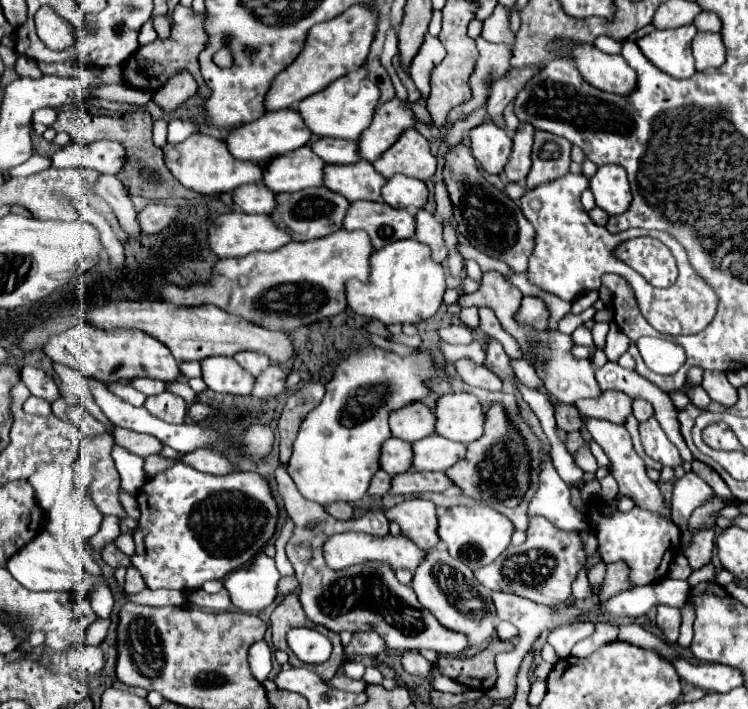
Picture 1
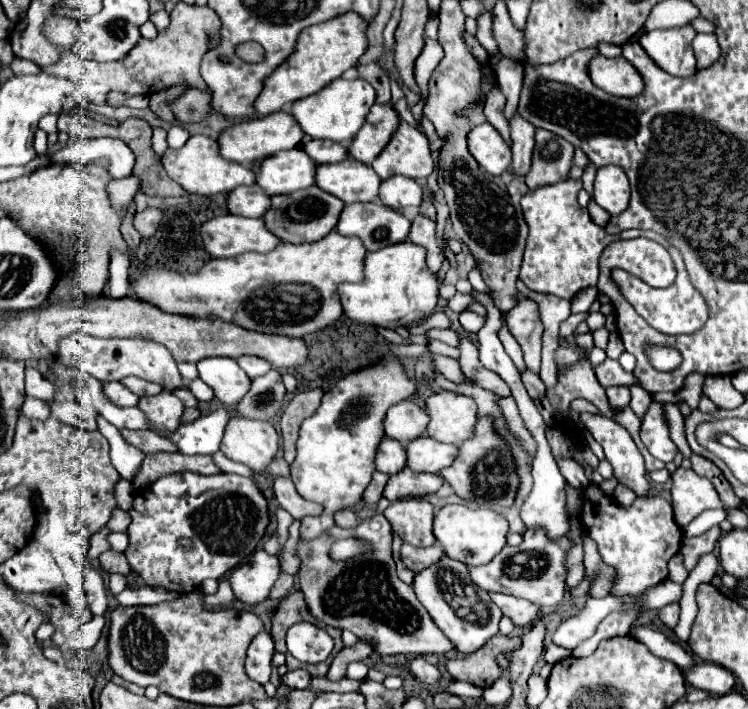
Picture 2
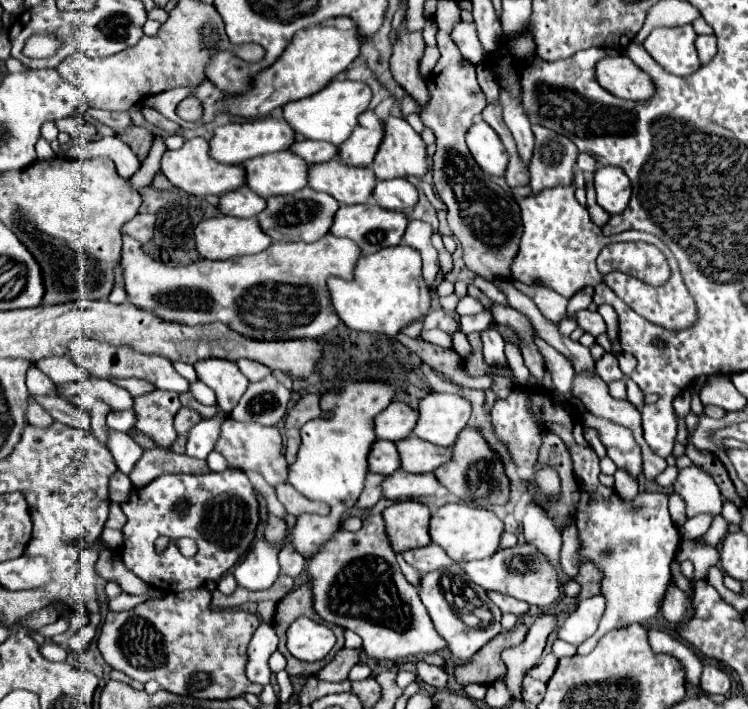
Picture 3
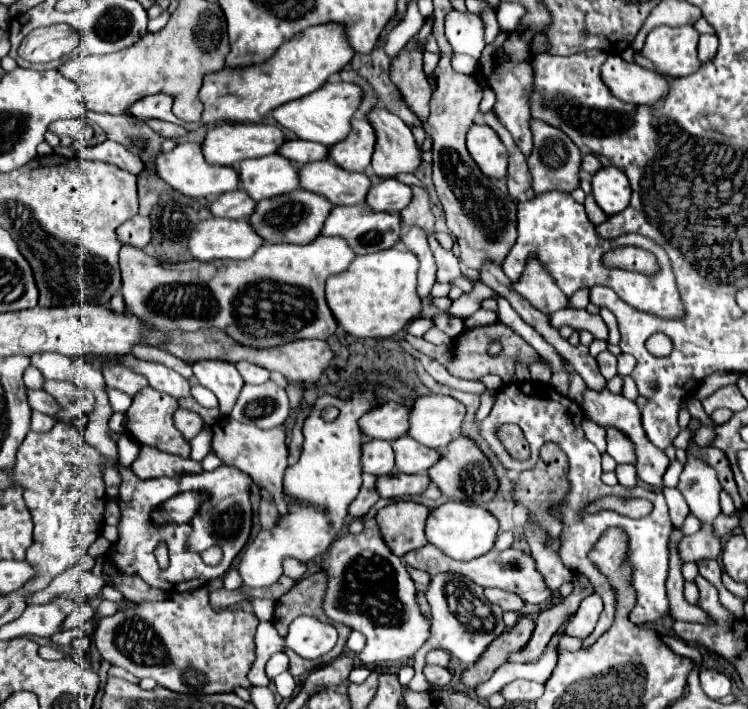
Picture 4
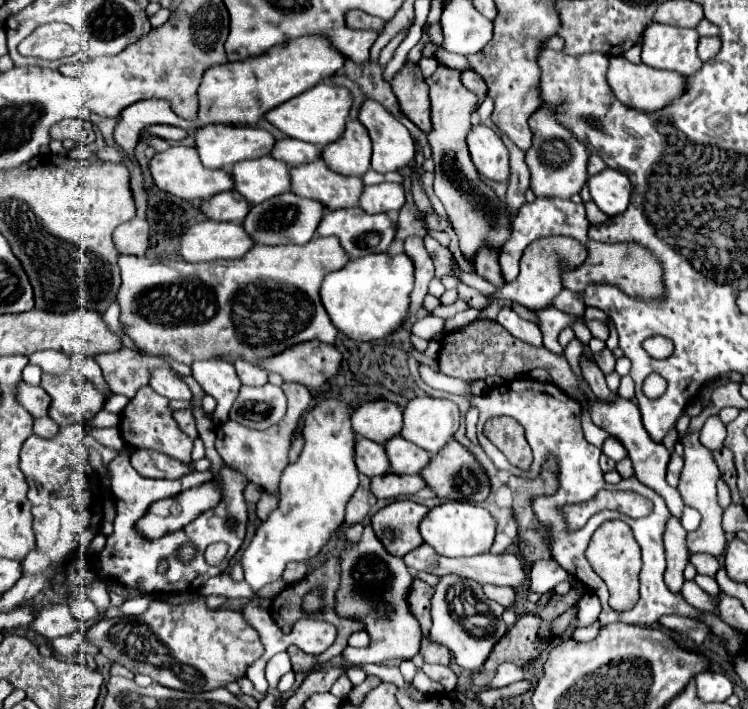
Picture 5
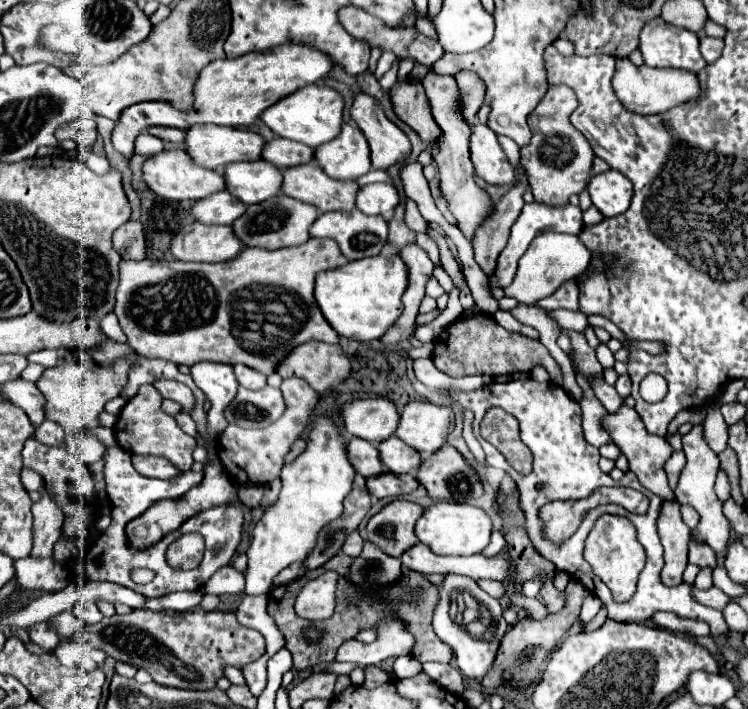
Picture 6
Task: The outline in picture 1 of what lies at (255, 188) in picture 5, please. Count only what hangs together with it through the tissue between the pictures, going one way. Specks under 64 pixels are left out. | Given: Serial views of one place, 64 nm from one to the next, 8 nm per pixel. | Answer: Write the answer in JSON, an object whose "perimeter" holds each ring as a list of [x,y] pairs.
{"perimeter":[[[310,146],[298,148],[284,156],[274,158],[264,172],[264,184],[272,192],[298,192],[304,188],[320,186],[326,162],[312,152]]]}

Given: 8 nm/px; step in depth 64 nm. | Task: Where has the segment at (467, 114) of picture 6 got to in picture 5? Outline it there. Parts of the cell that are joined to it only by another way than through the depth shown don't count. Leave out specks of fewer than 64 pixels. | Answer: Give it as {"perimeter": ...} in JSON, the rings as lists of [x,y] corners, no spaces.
{"perimeter":[[[464,72],[462,74],[462,80],[464,80],[464,86],[466,88],[472,88],[472,92],[476,92],[476,96],[480,96],[480,102],[484,100],[484,96],[486,96],[486,84],[484,84],[484,80],[480,78],[480,74],[476,74],[476,72]]]}

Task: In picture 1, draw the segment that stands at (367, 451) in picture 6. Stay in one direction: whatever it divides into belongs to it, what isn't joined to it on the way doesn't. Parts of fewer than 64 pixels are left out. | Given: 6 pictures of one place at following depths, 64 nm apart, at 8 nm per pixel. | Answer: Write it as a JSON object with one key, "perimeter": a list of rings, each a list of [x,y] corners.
{"perimeter":[[[388,438],[382,444],[380,468],[386,470],[390,476],[408,472],[412,468],[412,444],[400,438]]]}

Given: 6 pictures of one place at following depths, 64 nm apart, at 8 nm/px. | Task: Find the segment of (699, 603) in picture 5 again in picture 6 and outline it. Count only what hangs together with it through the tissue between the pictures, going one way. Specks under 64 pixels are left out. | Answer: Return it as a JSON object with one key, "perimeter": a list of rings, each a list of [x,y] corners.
{"perimeter":[[[692,586],[692,592],[694,592],[692,596],[694,596],[696,602],[706,604],[706,606],[712,606],[712,608],[716,608],[716,610],[724,610],[724,606],[732,600],[732,598],[728,598],[728,596],[718,588],[712,588],[712,590],[698,590],[696,586]]]}

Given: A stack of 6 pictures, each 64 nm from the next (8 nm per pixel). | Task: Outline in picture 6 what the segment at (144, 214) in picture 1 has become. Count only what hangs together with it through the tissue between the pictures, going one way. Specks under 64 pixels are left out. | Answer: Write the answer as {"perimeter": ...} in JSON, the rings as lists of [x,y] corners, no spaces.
{"perimeter":[[[130,220],[118,230],[114,230],[112,236],[114,250],[124,260],[144,260],[146,256],[146,238],[144,238],[144,226],[138,220]]]}

